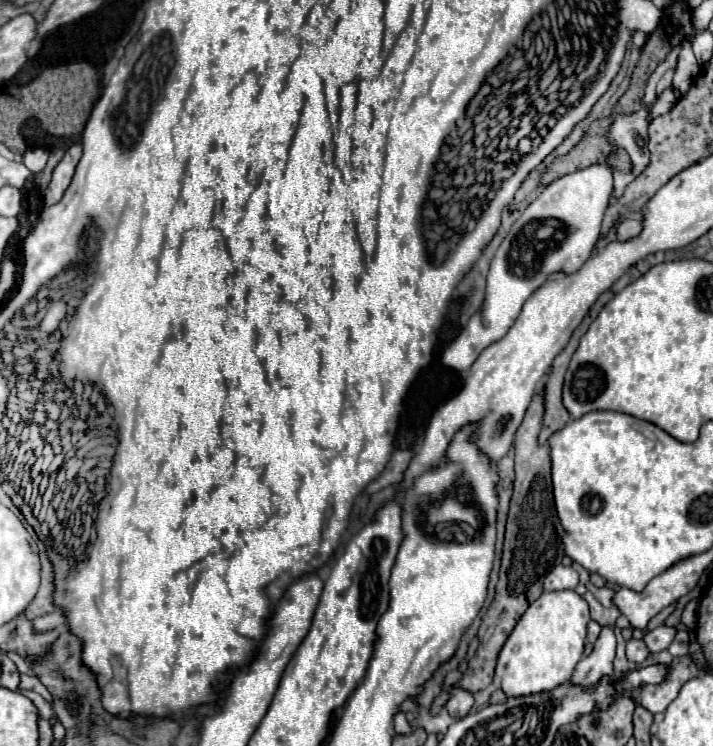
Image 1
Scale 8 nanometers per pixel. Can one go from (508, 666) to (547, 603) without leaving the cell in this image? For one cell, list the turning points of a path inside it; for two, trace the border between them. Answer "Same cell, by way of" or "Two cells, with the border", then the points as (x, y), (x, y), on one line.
Same cell, by way of (530, 650)

